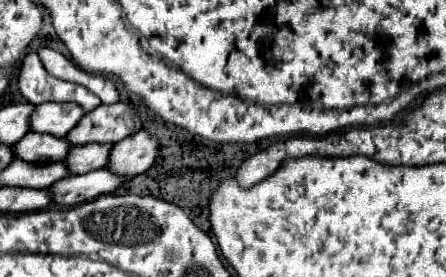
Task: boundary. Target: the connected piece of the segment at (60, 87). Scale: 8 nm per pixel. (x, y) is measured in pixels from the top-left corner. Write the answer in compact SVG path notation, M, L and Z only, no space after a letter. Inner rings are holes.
M29 53L23 59L19 77L17 77L17 87L19 87L19 93L31 105L41 105L47 101L77 103L85 113L89 113L101 105L101 101L85 87L81 87L77 83L61 81L61 79L49 75L37 53Z

